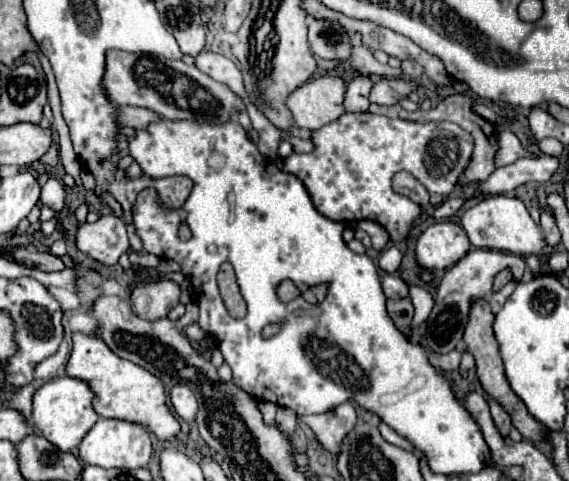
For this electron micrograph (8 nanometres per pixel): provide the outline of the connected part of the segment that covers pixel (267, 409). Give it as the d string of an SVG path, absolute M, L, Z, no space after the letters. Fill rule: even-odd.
M261 402L261 404L259 404L259 410L261 410L261 414L263 414L265 424L267 424L267 426L271 426L271 424L275 422L277 406L275 406L275 404L271 404L271 402Z

